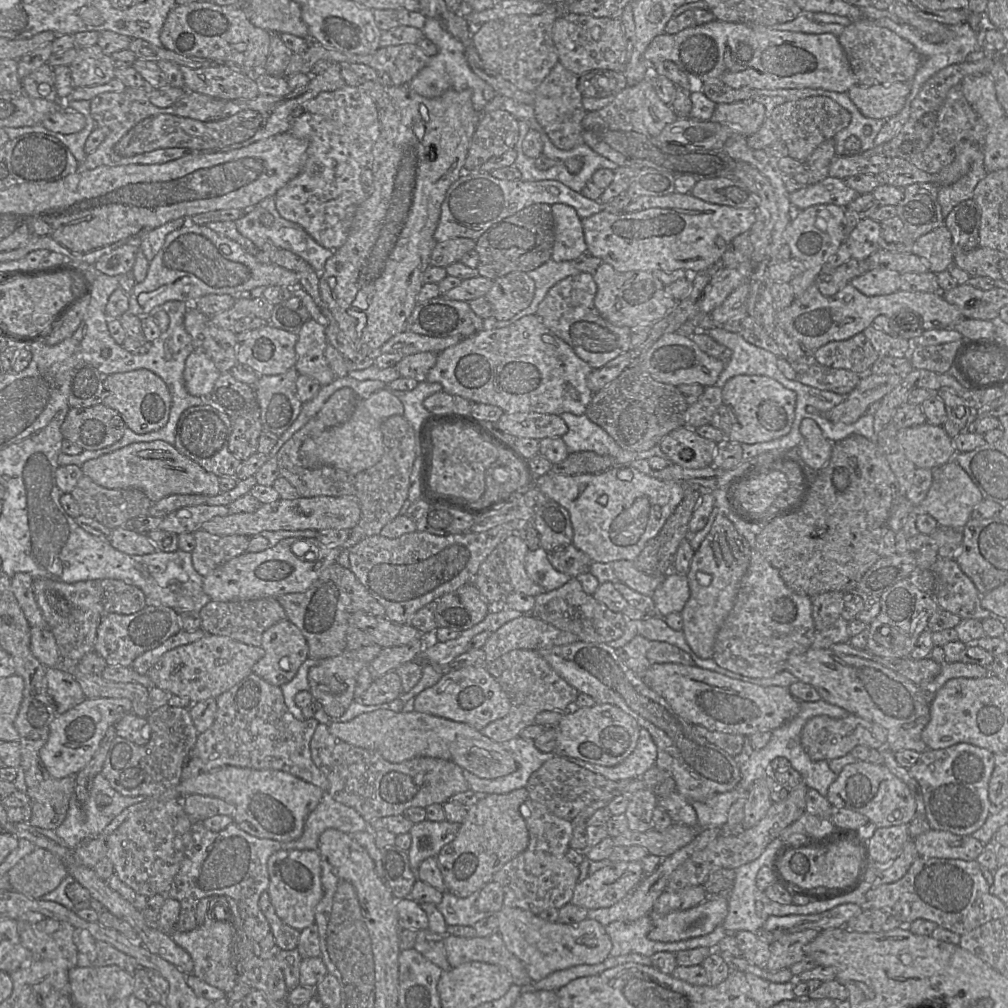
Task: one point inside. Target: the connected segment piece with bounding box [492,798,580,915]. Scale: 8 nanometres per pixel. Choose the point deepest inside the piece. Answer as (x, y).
(541, 877)

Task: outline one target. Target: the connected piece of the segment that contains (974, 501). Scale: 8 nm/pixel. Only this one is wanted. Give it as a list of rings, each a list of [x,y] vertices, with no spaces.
[[[955,460],[931,470],[932,484],[918,511],[931,515],[941,528],[963,529],[971,519],[974,508],[984,499],[980,490]]]

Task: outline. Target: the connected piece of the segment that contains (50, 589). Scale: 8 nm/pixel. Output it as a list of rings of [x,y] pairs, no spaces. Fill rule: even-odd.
[[[33,578],[33,591],[43,617],[55,637],[61,655],[61,669],[76,668],[81,658],[94,651],[97,629],[102,619],[110,614],[130,615],[142,610],[146,604],[144,593],[136,586],[116,579],[94,579],[75,583],[64,583],[46,578]]]

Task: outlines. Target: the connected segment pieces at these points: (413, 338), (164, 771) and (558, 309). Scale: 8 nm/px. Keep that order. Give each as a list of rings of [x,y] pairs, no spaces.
[[[408,330],[396,334],[384,343],[379,352],[411,355],[419,352],[440,353],[450,346],[457,344],[463,337],[430,337]]]
[[[162,706],[147,716],[149,741],[140,746],[116,736],[110,744],[101,773],[124,796],[159,797],[181,780],[185,757],[195,746],[198,732],[187,708]]]
[[[580,272],[552,286],[538,306],[536,315],[555,335],[565,341],[593,369],[601,368],[622,353],[632,349],[630,328],[615,326],[605,320],[594,306],[597,285],[593,275]]]

